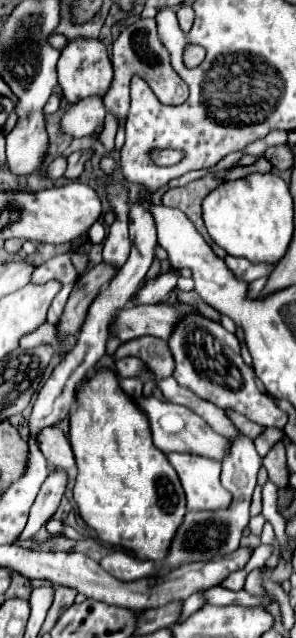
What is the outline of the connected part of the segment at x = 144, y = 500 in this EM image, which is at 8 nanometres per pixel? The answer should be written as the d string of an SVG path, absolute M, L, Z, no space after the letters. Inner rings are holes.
M99 368L91 378L79 384L77 392L75 410L69 416L69 442L79 470L73 486L79 514L97 532L99 540L133 550L139 558L161 558L185 514L185 494L177 472L167 456L153 444L147 414L125 390L121 390L115 370Z

